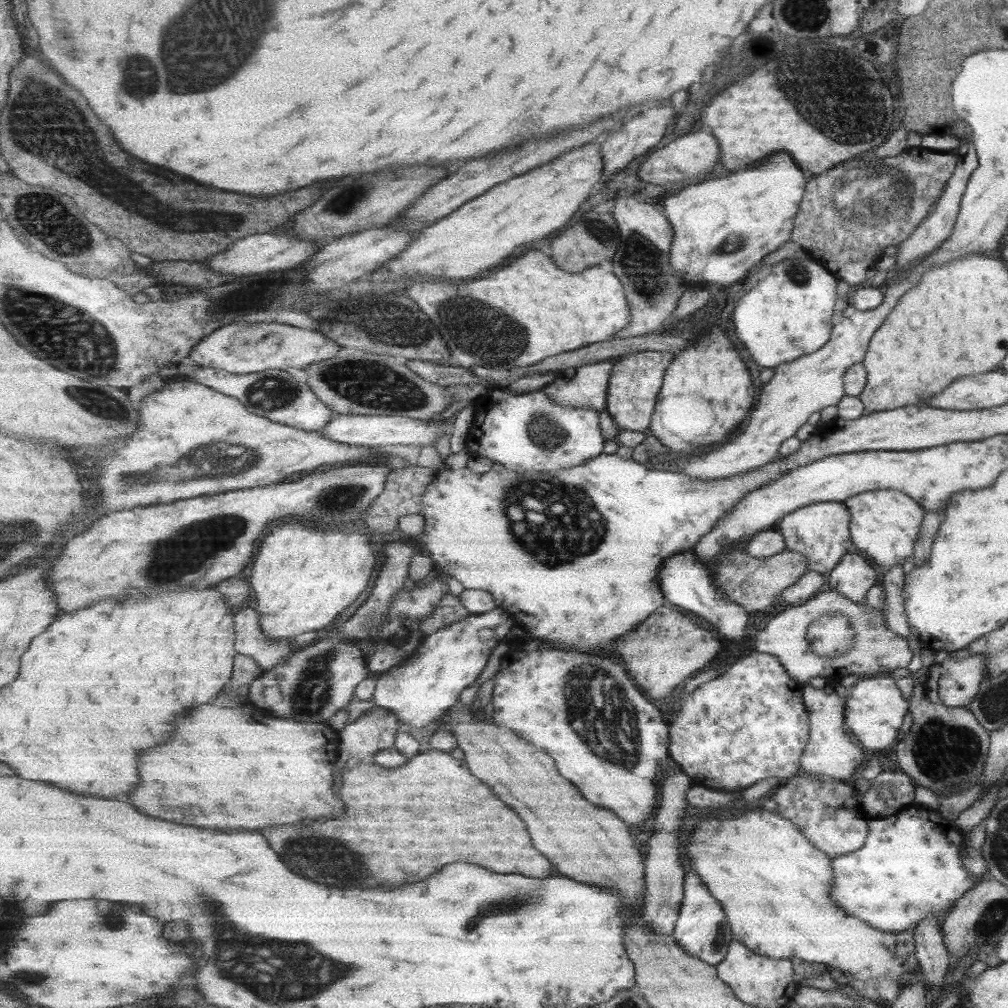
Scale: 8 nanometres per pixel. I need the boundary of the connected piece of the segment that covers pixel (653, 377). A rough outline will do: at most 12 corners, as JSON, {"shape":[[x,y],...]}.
{"shape":[[654,350],[623,355],[608,386],[619,430],[651,428],[675,359]]}

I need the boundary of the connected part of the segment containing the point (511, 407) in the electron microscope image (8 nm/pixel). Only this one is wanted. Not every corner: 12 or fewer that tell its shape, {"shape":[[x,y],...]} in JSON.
{"shape":[[542,389],[475,403],[471,455],[553,472],[603,452],[599,411]]}

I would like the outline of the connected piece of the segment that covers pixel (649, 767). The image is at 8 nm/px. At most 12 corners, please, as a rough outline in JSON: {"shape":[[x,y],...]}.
{"shape":[[501,658],[493,718],[593,804],[653,816],[670,726],[619,664]]}

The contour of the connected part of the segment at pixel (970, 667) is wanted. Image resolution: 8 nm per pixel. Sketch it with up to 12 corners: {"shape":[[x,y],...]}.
{"shape":[[984,656],[928,667],[926,697],[965,707],[983,681]]}

